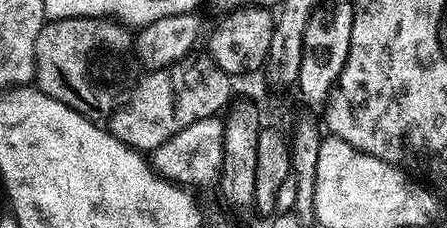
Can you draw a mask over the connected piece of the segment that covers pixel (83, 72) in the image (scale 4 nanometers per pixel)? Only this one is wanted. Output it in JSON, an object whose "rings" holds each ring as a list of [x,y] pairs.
{"rings":[[[50,19],[40,29],[40,37],[36,37],[36,86],[48,97],[76,109],[76,113],[101,120],[101,115],[109,116],[119,102],[118,86],[126,79],[130,67],[126,54],[129,56],[131,51],[131,32],[113,19]]]}

